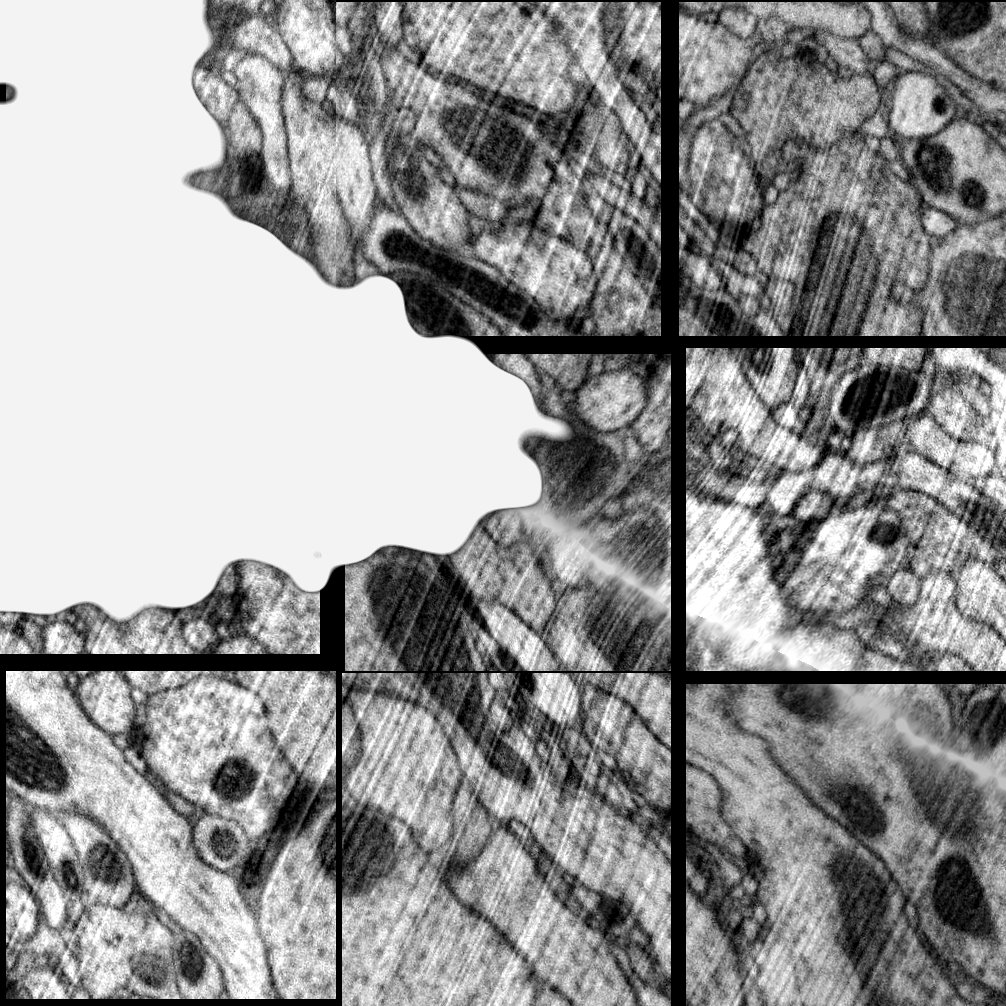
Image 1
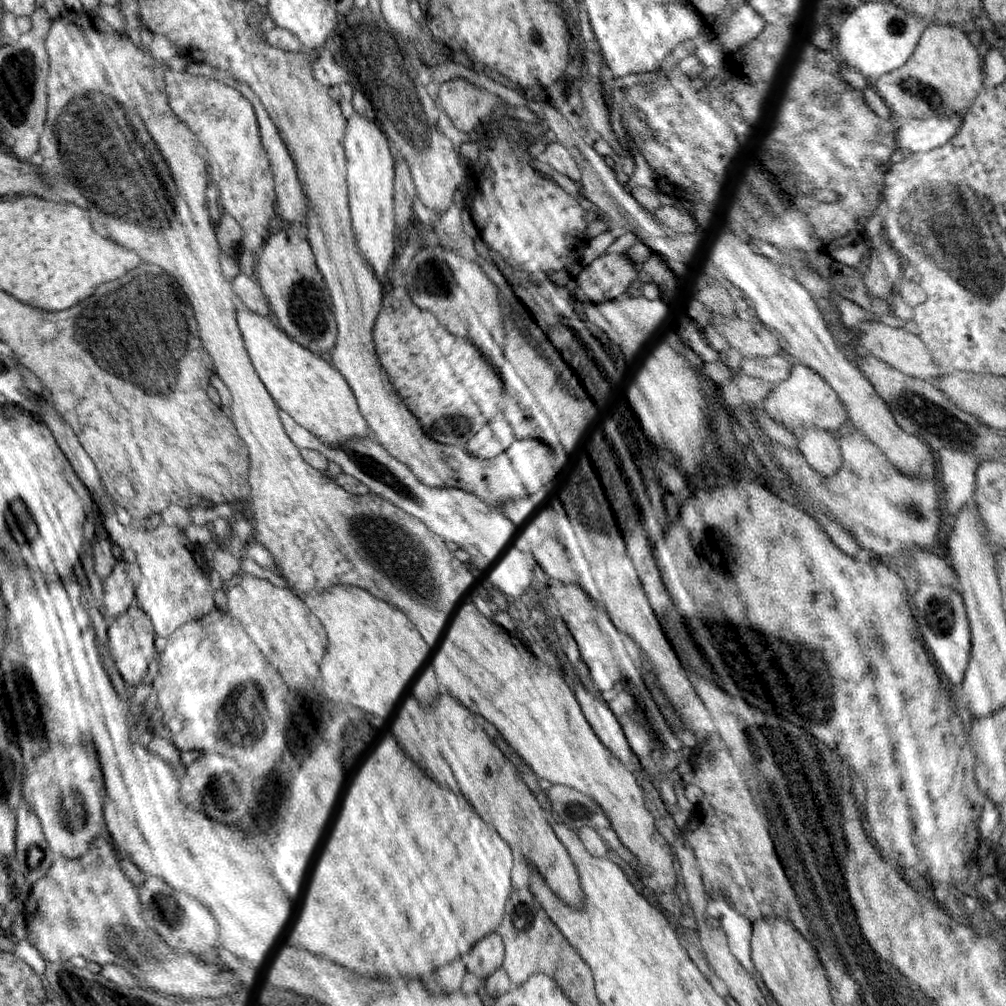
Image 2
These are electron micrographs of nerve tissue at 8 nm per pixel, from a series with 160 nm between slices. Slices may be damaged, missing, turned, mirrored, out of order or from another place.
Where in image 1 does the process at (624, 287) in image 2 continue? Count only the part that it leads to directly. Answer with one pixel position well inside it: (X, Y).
(614, 402)

